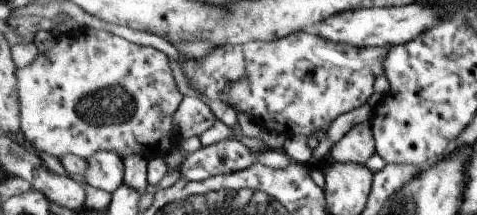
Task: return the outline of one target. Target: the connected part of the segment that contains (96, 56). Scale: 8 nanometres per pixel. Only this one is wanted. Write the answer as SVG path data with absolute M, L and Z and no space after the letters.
M75 28L73 31L63 32L58 36L56 46L42 55L41 53L34 59L30 65L22 69L17 69L18 88L21 100L21 136L20 138L31 145L36 150L42 152L49 152L56 158L62 160L64 156L75 154L86 160L88 157L100 151L114 151L122 158L130 155L140 155L149 161L156 157L168 158L171 151L177 148L177 137L174 132L174 115L181 106L184 96L182 95L182 88L178 88L176 78L174 78L174 60L170 60L166 52L162 52L154 47L146 45L139 45L122 36L111 33L110 31L85 30L83 28Z

